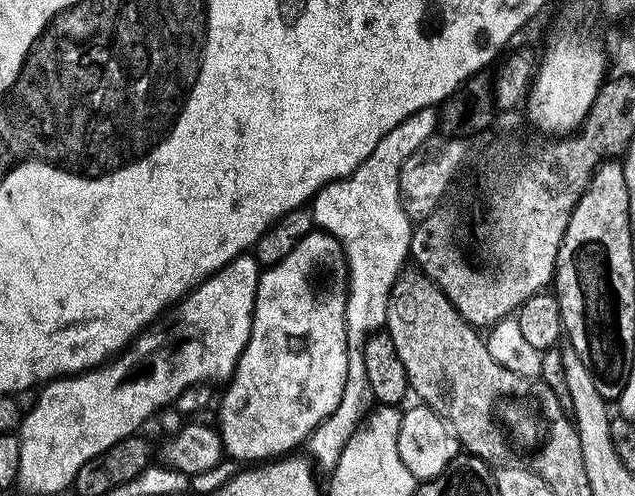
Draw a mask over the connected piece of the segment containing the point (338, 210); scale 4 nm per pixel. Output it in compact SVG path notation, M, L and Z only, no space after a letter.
M425 108L409 115L380 139L371 157L359 169L345 179L333 180L321 187L311 201L314 224L340 241L349 270L344 317L348 363L343 396L339 407L309 438L312 458L325 471L335 467L349 437L375 405L365 369L364 345L372 332L384 326L390 290L404 268L404 261L410 256L413 223L401 205L399 175L405 158L411 156L434 130L433 113L430 108Z

